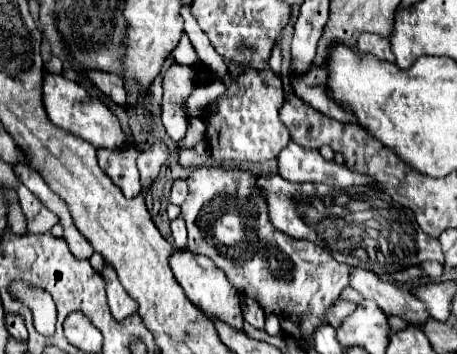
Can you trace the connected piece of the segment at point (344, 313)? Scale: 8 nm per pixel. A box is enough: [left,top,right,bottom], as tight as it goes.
[326,299,356,329]

